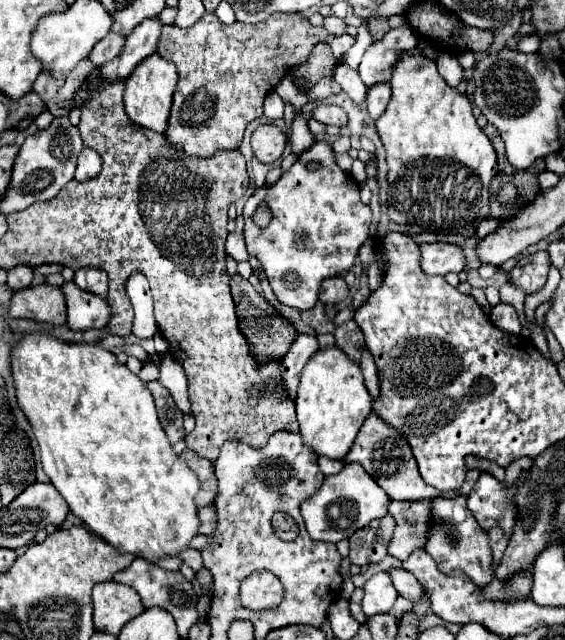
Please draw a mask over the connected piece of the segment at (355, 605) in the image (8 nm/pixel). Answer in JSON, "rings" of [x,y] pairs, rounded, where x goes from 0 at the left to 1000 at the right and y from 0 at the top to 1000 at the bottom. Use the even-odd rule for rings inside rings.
{"rings":[[[628,919],[628,925],[625,925],[625,931],[618,934],[618,956],[621,956],[621,963],[635,972],[635,975],[646,975],[646,959],[642,959],[642,953],[639,953],[639,934],[642,934],[642,922],[639,919]]]}

